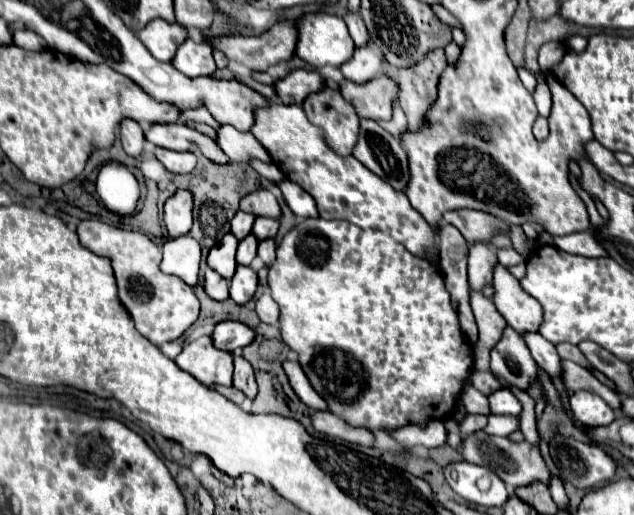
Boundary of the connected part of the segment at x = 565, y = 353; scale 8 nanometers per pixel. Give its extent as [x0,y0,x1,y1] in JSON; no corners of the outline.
[556,344,592,370]

